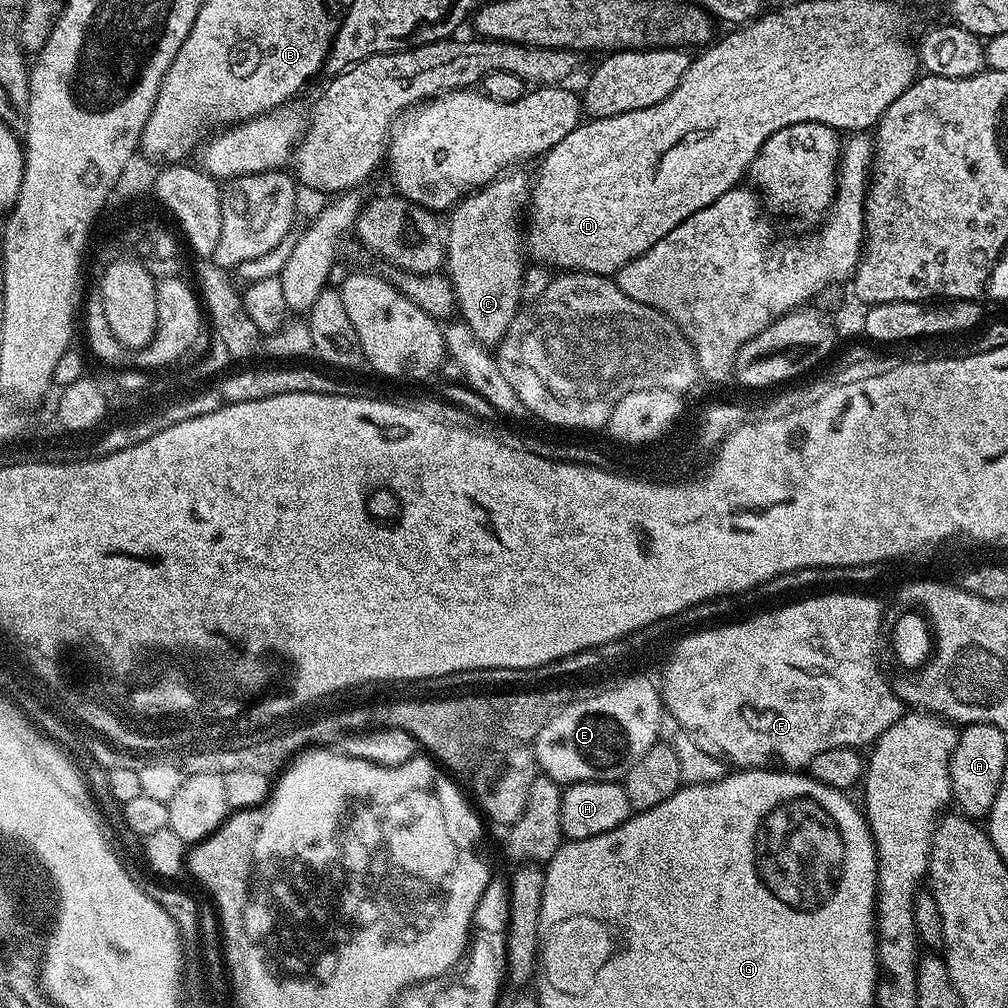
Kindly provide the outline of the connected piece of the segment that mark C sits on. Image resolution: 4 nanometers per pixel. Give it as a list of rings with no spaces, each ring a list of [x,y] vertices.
[[[520,170],[505,171],[484,187],[468,193],[447,217],[446,272],[452,281],[452,289],[456,291],[458,312],[464,315],[461,316],[463,323],[468,324],[476,337],[489,346],[499,345],[522,307],[520,291],[526,269],[526,209],[530,204],[530,176],[516,171]]]

